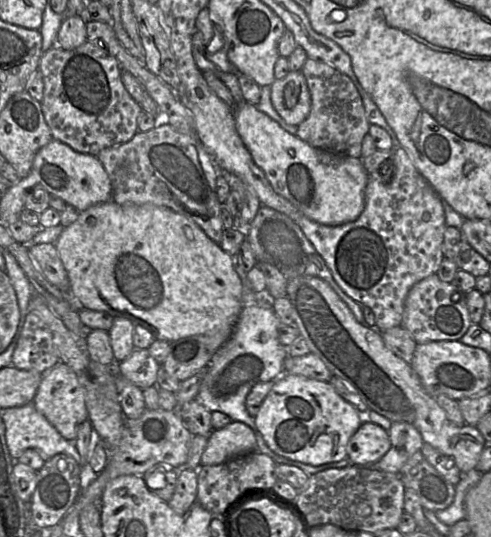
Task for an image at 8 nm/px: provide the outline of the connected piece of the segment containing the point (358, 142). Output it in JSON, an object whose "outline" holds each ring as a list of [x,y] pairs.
{"outline":[[[308,58],[303,73],[311,96],[311,109],[308,117],[297,126],[297,137],[310,146],[337,154],[363,158],[362,141],[369,131],[361,96],[353,81],[326,63]]]}

